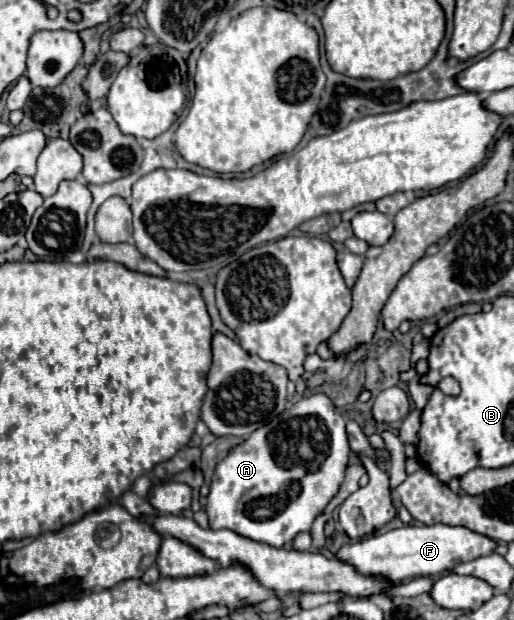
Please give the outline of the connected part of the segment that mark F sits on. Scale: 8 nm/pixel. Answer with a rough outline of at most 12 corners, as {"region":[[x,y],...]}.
{"region":[[402,526],[334,556],[406,582],[492,554],[468,528]]}

